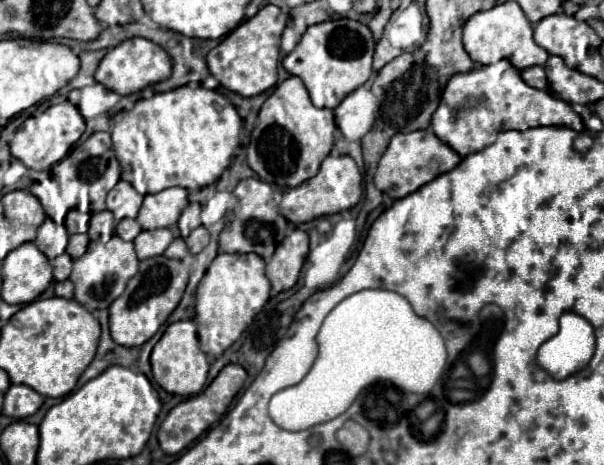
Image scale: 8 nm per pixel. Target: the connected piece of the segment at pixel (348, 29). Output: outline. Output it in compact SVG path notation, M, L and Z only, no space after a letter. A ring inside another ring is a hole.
M348 18L328 20L310 26L296 48L282 60L282 66L292 74L298 76L306 90L310 92L310 100L318 108L336 108L348 92L362 86L372 74L372 54L374 54L374 38L372 32Z

